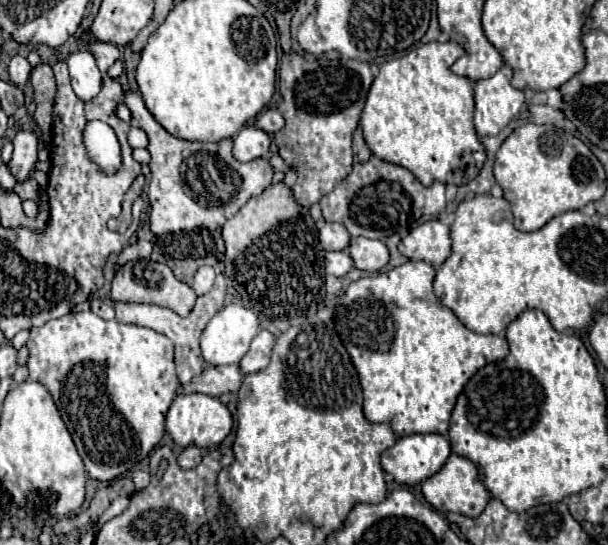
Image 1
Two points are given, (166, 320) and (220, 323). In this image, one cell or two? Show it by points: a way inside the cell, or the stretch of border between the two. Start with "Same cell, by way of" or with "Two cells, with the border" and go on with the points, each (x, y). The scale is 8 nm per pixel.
Two cells, with the border (205, 364), (200, 347), (200, 337), (210, 319), (224, 307)

